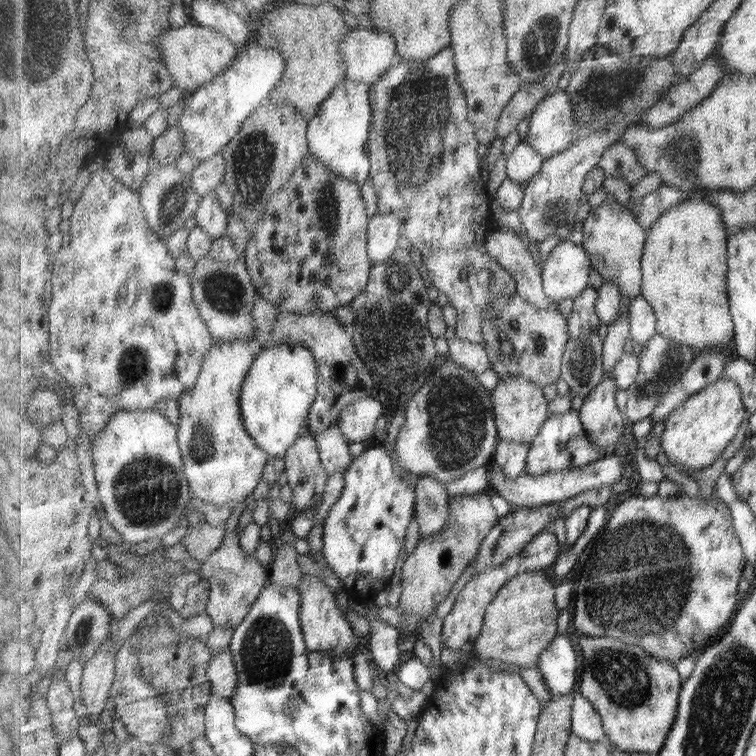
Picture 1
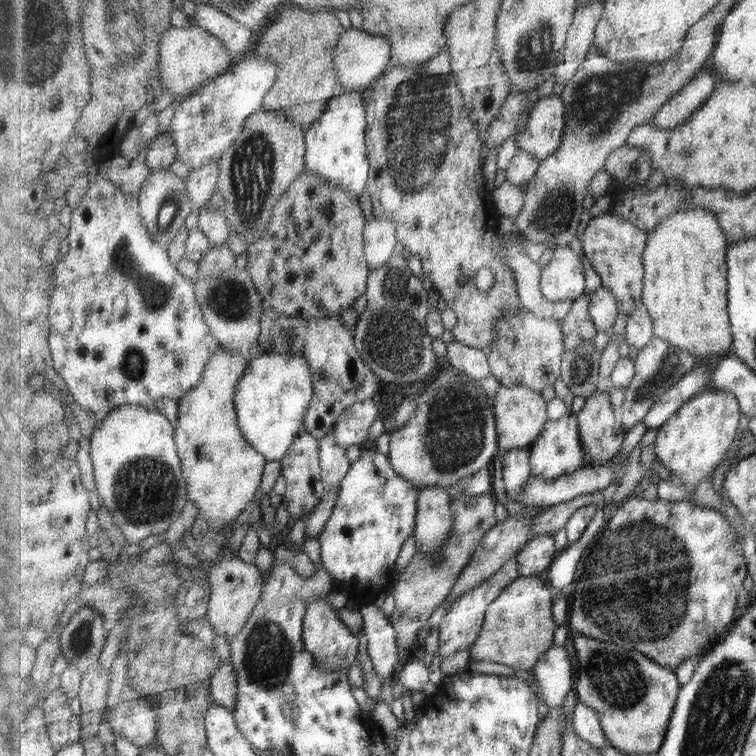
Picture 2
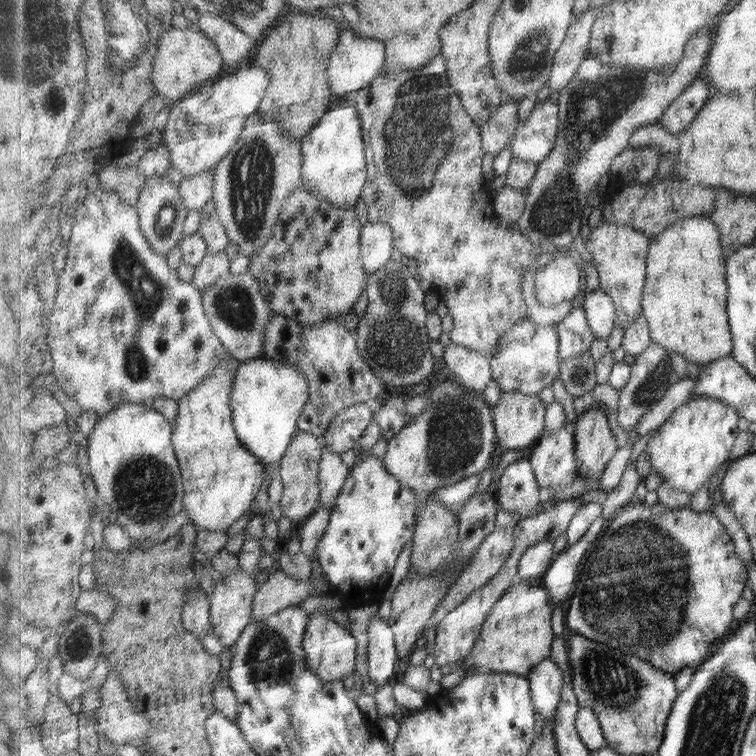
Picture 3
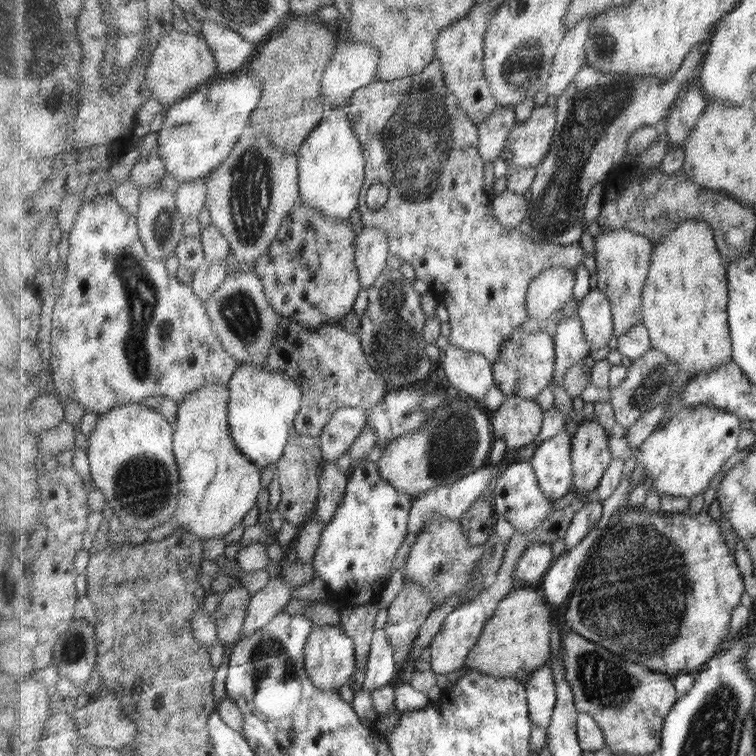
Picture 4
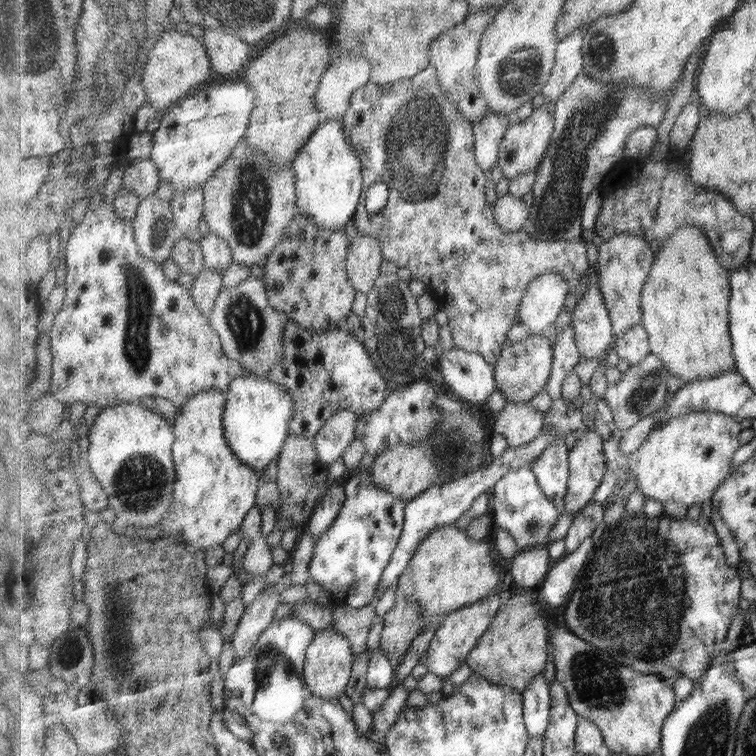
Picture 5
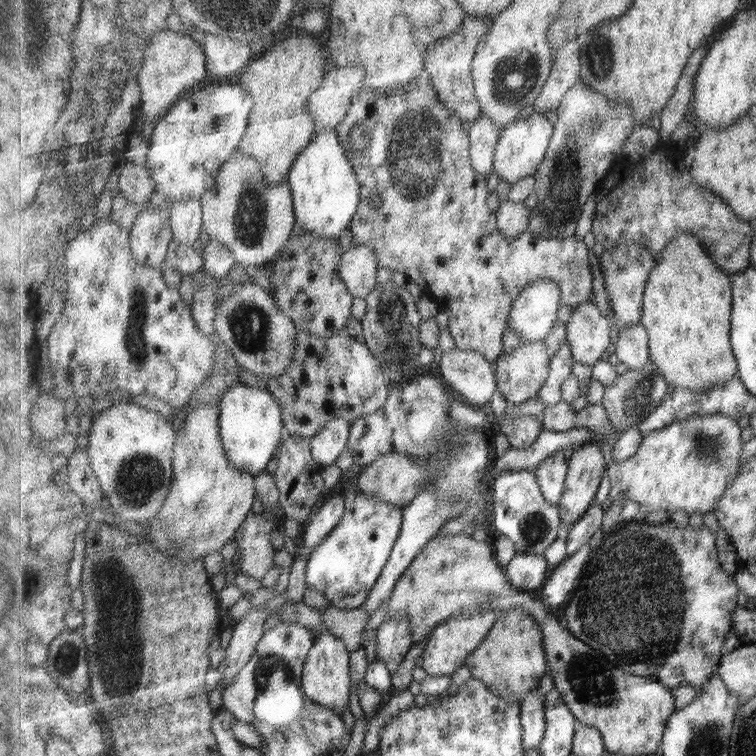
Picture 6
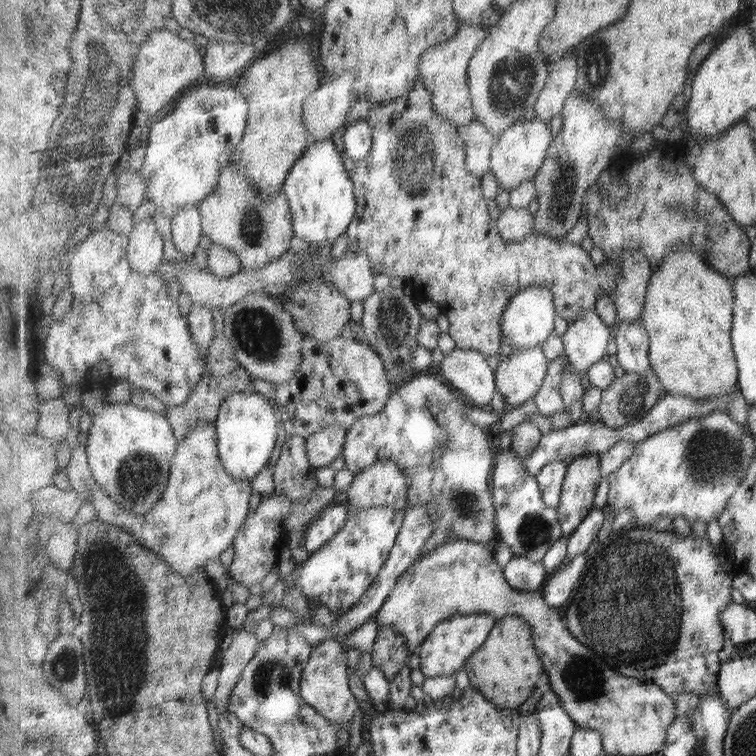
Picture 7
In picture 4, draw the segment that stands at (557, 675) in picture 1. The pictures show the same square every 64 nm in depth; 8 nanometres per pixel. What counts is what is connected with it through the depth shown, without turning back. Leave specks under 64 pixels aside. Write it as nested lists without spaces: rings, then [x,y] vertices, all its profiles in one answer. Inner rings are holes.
[[[542,666],[527,683],[530,719],[535,726],[547,729],[557,702],[555,674],[552,667]]]

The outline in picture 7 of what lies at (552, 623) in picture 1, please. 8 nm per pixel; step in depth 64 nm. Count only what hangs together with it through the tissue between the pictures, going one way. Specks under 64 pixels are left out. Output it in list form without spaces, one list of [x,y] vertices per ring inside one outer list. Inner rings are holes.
[[[511,615],[497,621],[487,642],[465,663],[463,668],[470,684],[492,700],[500,709],[519,708],[536,689],[537,680],[544,671],[538,655],[530,624],[520,616]]]

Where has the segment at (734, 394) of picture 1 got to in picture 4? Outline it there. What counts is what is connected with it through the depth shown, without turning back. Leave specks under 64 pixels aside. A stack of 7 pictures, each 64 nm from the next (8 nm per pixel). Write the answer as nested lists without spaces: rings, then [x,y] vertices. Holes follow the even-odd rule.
[[[689,407],[687,408],[681,408],[679,410],[679,413],[677,415],[671,417],[666,424],[664,424],[660,429],[655,430],[653,432],[653,435],[645,441],[645,443],[642,445],[642,447],[639,449],[638,455],[636,456],[636,465],[639,465],[639,467],[643,467],[646,471],[646,478],[647,482],[652,484],[652,490],[656,491],[658,493],[658,496],[663,496],[663,494],[668,494],[669,496],[674,497],[683,497],[683,498],[693,498],[693,496],[699,496],[699,494],[705,494],[705,490],[711,486],[711,482],[721,474],[723,473],[723,468],[725,468],[725,464],[727,464],[727,460],[737,452],[737,446],[739,446],[739,434],[741,434],[741,430],[744,430],[741,428],[741,418],[737,417],[736,415],[733,415],[723,409],[717,409],[715,407]]]

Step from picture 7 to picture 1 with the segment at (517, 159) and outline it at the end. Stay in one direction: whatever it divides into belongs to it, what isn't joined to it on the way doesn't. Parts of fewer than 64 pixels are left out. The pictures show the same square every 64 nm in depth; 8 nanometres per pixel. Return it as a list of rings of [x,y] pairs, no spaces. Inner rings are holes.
[[[566,90],[547,95],[529,119],[529,132],[524,142],[546,159],[563,152],[578,137],[574,106]]]

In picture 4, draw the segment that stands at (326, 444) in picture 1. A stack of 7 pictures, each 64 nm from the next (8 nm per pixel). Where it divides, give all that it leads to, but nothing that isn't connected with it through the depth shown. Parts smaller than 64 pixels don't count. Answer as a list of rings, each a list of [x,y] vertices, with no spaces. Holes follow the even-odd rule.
[[[335,461],[325,462],[315,517],[327,525],[333,520],[346,493],[350,471],[341,471]]]

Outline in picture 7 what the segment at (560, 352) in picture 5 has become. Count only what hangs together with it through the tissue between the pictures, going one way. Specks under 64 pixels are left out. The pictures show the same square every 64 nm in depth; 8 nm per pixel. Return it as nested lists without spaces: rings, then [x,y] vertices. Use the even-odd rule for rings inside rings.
[[[564,351],[559,357],[550,362],[548,375],[545,377],[543,386],[534,400],[537,411],[547,418],[554,416],[561,409],[567,408],[561,392],[561,381],[563,373],[567,371],[565,369],[567,364],[569,362]]]

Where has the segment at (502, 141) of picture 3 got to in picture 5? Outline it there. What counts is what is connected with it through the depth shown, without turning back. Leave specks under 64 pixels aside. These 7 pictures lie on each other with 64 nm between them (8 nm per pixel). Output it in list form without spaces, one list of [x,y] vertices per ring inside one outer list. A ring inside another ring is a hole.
[[[493,112],[474,124],[476,161],[486,173],[498,164],[500,146],[511,122],[510,115]]]

